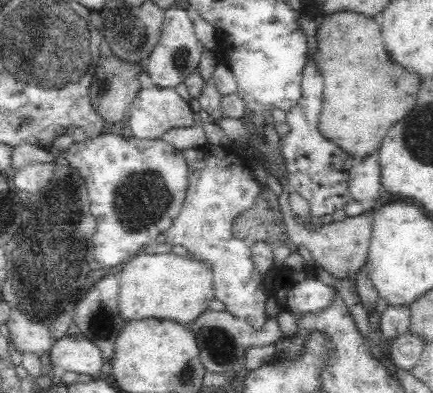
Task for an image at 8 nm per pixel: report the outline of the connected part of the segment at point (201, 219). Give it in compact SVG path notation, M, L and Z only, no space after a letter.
M203 144L179 149L188 166L189 190L179 217L164 233L170 247L183 247L186 257L210 272L212 297L225 305L225 311L261 331L270 318L266 287L252 261L247 242L233 235L235 219L251 209L259 197L260 175L256 167L230 147Z

